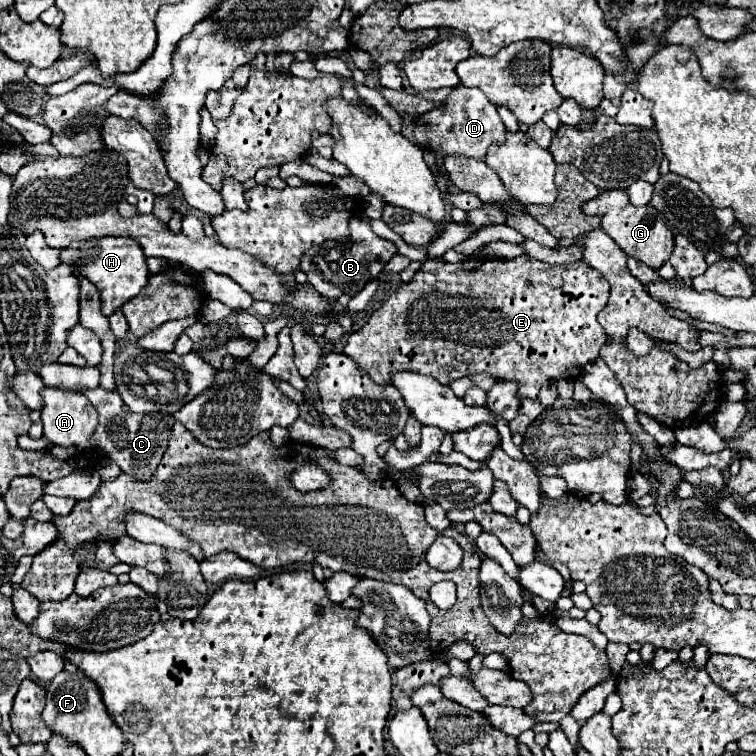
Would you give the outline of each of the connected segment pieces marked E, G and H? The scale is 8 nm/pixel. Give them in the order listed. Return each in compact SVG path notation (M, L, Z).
M526 254L514 260L472 256L462 264L448 264L442 258L434 258L424 262L412 282L402 284L360 330L350 334L344 354L376 384L392 384L392 372L404 370L432 376L444 384L468 374L486 372L498 380L516 382L516 398L536 398L538 390L548 382L580 380L584 366L592 358L598 358L606 342L606 332L596 316L606 302L606 278L582 260L560 266L544 264Z
M606 190L606 192L602 192L594 200L588 200L582 206L582 212L590 214L590 216L598 216L602 230L612 240L616 240L618 246L628 256L638 258L640 262L644 262L652 270L658 270L670 258L670 254L674 250L674 234L664 224L664 220L656 214L656 210L652 210L652 206L644 206L644 208L632 206L624 190Z
M88 238L88 240L76 240L70 246L60 250L60 262L70 264L72 272L76 276L84 276L90 280L102 298L102 312L104 316L112 316L116 310L120 310L128 300L138 296L142 288L148 284L148 266L146 256L140 250L132 238Z

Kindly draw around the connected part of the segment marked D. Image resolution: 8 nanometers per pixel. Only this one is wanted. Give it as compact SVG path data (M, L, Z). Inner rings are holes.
M462 84L452 88L442 106L432 108L422 116L424 118L418 118L418 122L414 124L416 146L420 146L422 150L432 150L442 158L466 156L482 160L492 144L502 144L506 140L506 126L502 124L496 106L490 104L488 98L476 88L466 88Z

